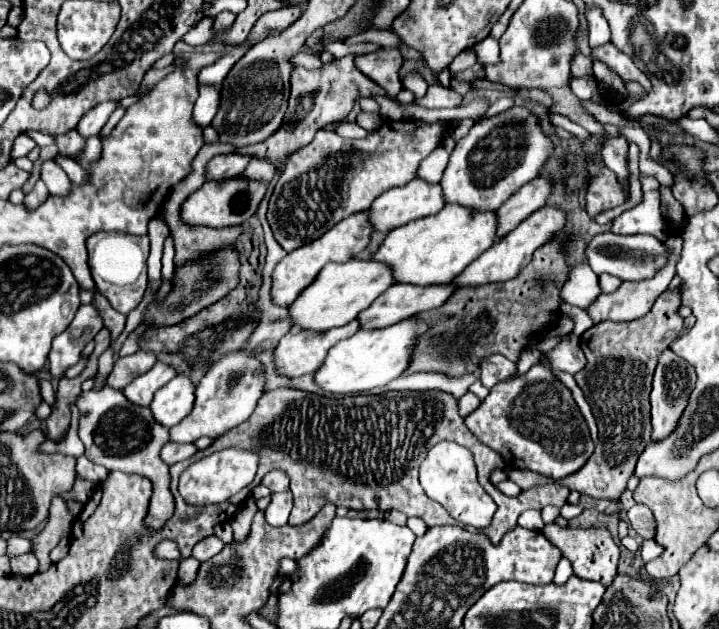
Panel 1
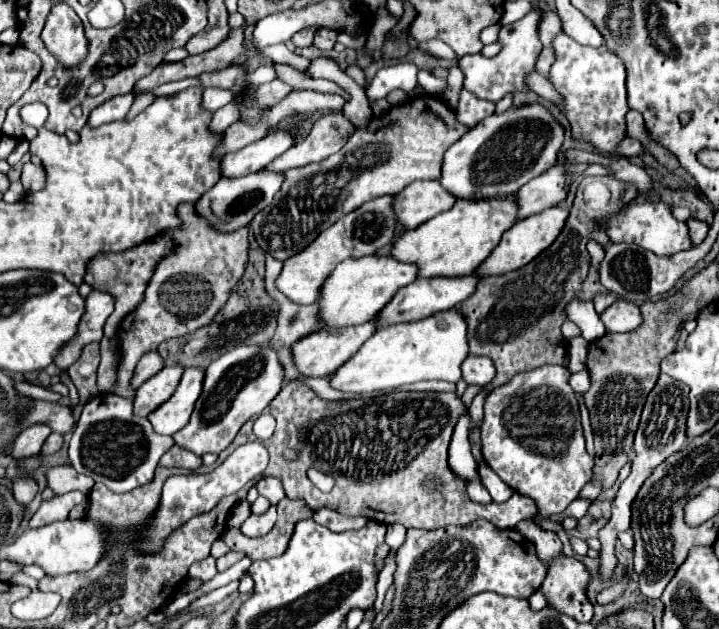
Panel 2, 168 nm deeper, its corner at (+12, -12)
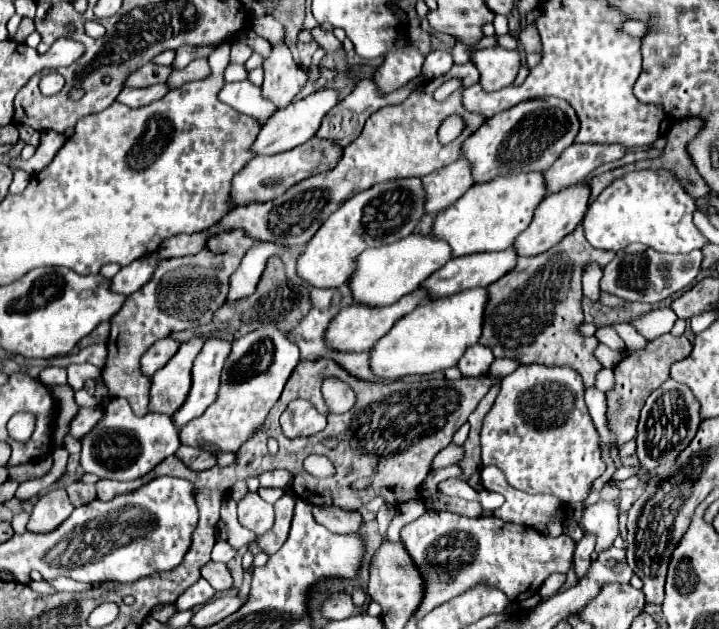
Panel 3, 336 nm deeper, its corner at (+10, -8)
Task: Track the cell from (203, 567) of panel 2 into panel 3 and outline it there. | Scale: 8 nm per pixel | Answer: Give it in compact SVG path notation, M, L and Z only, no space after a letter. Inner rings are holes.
M210 562L210 564L206 564L202 568L202 578L206 578L216 592L224 592L224 590L230 590L234 586L230 570L222 562Z

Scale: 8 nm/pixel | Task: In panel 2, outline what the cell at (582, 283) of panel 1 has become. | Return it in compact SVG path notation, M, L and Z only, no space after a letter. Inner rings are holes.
M572 298L566 308L566 318L572 320L580 330L582 330L582 336L592 342L592 340L598 340L600 336L606 334L604 330L604 324L600 322L596 310L594 310L594 304L592 300L582 300L582 298Z

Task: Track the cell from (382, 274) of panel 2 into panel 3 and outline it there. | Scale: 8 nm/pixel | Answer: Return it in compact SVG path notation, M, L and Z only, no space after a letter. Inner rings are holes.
M416 232L394 244L366 250L362 252L362 256L358 256L358 270L350 278L354 300L370 306L390 306L398 302L402 296L414 292L430 274L442 268L450 258L452 250L448 242L432 234L416 234Z

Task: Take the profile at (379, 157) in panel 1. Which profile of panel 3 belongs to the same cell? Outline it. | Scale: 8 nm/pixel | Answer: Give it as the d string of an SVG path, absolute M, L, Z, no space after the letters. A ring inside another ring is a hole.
M474 62L454 64L448 74L434 78L430 82L424 82L402 104L386 106L386 108L380 108L378 112L374 112L366 120L362 134L352 144L348 144L344 148L342 160L330 172L310 176L310 180L302 180L302 184L296 184L294 188L290 188L290 192L282 194L276 200L238 206L230 212L230 216L222 218L214 228L208 228L206 232L198 232L198 234L190 234L190 236L172 236L170 240L164 240L162 248L160 248L162 258L198 254L206 246L208 238L212 238L220 232L230 232L230 230L238 230L238 228L242 228L252 240L274 240L276 244L286 244L288 248L304 246L318 232L322 222L332 212L336 212L346 200L350 200L354 194L368 190L372 184L394 180L394 178L428 176L430 172L448 164L448 154L450 154L450 162L458 160L462 156L464 140L468 136L472 136L486 122L486 118L482 114L468 112L462 104L462 90L466 86L472 86L478 82L480 82L480 72L478 72ZM450 78L462 78L464 86L460 90L456 90L448 100L436 102L432 98L434 90ZM454 112L462 112L462 118L466 120L466 130L462 132L462 136L458 140L450 142L450 146L442 146L436 138L438 126L442 124L442 120L446 116L450 116Z

